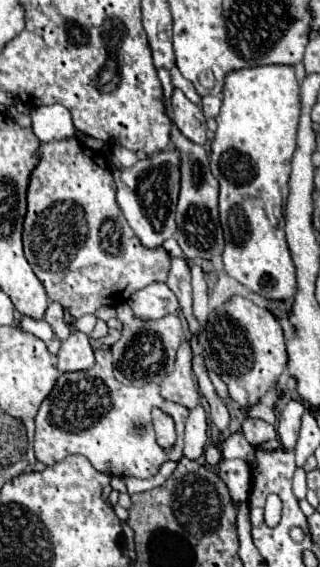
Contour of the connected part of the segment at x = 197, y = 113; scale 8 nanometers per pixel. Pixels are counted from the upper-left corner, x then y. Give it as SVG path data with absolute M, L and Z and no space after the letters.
M174 89L172 95L172 109L174 109L174 123L176 127L194 143L204 145L206 143L206 117L200 109L200 105L186 99L186 95L180 89Z

